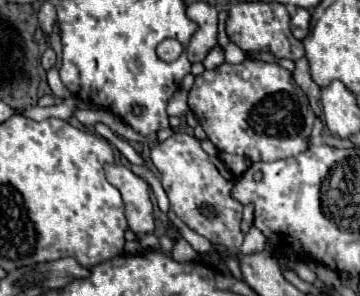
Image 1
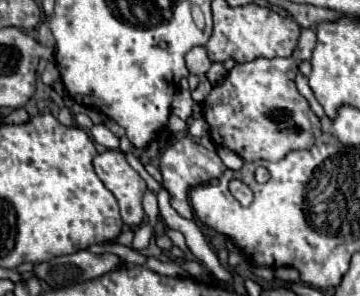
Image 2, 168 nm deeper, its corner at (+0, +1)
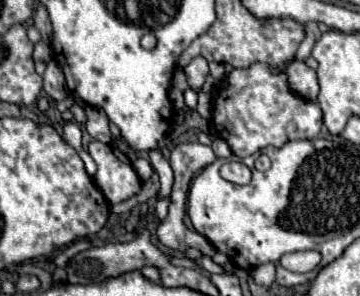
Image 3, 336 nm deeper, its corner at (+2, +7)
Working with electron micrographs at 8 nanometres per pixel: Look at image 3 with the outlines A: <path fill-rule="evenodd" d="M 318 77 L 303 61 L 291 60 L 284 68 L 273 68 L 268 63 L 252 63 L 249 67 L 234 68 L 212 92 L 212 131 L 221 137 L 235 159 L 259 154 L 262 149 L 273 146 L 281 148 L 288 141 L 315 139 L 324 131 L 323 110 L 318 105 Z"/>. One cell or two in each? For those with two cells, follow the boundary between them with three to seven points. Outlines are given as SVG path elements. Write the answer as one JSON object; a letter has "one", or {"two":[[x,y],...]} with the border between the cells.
{"A":{"two":[[285,67],[290,88],[300,96],[317,103]]}}

